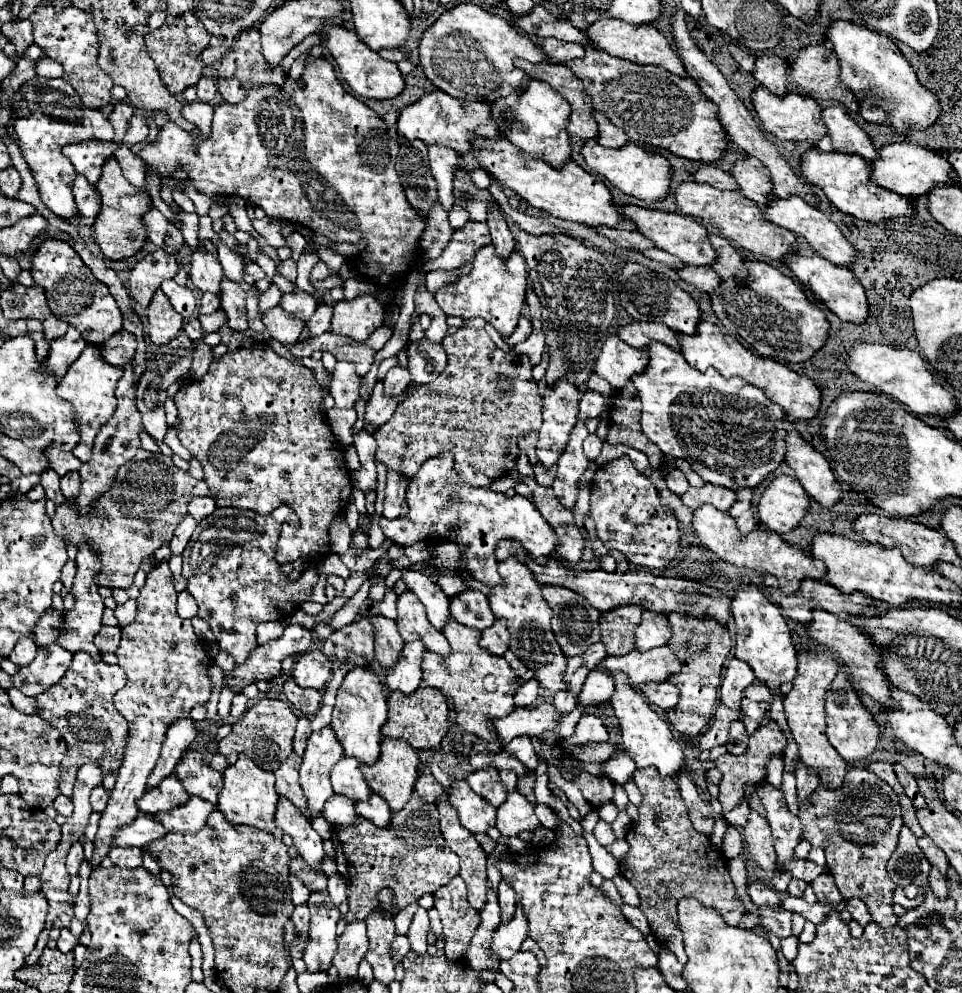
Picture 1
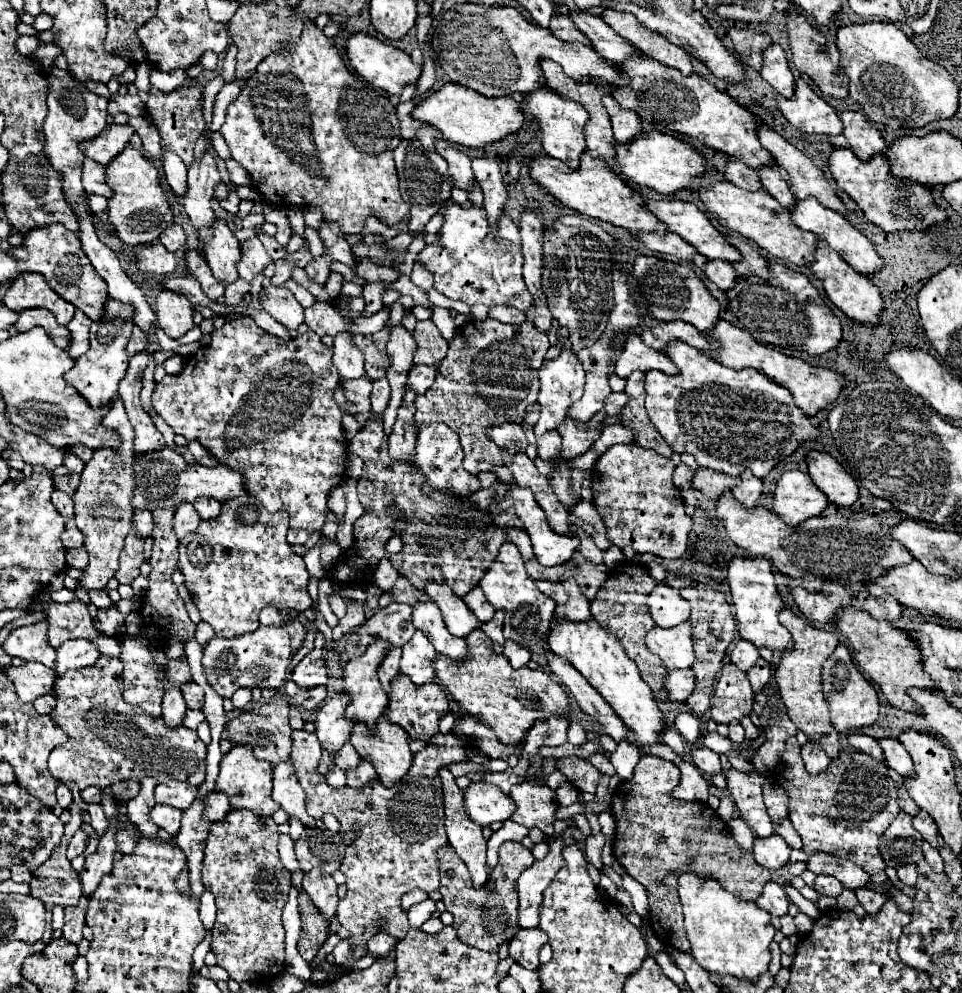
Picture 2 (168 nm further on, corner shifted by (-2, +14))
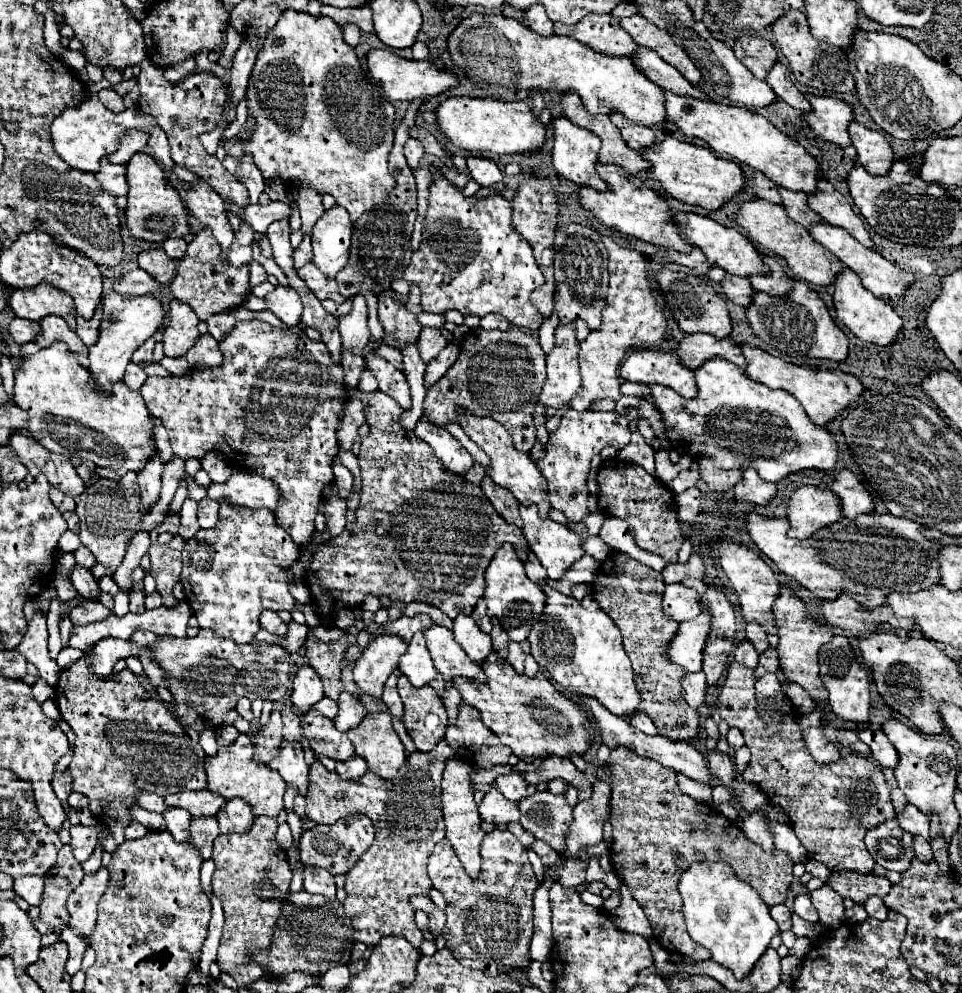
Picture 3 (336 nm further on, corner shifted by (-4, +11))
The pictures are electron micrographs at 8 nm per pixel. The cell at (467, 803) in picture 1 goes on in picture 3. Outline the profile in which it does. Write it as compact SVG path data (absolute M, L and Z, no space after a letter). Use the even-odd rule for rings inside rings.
M491 788L481 806L479 806L479 814L483 822L491 822L491 824L507 824L507 822L519 822L521 812L517 808L515 802L509 802L505 796L501 796L501 792L497 792L497 788Z

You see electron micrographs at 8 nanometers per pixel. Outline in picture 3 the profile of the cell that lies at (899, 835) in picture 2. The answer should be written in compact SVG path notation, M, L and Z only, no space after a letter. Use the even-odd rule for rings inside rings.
M887 820L865 834L865 848L885 870L903 872L913 860L913 836L903 832L897 820Z

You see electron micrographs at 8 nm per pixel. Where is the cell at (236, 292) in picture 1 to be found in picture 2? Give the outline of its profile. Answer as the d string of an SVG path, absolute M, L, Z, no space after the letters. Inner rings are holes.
M215 219L215 225L211 229L201 229L199 235L205 243L205 259L217 281L223 281L225 285L235 283L239 279L237 263L241 257L241 249L233 231L227 227L225 221Z

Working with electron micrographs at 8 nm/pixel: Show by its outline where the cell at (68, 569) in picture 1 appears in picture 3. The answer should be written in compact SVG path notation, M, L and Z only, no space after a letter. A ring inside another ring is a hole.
M81 544L73 554L75 554L77 564L81 564L81 566L85 566L85 568L93 568L93 564L95 564L95 556L89 552L89 548L85 548L85 546Z

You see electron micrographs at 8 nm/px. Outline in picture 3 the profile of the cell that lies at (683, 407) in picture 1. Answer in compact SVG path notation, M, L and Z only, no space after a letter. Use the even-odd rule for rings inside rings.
M711 358L701 368L695 370L697 380L697 398L685 400L677 392L665 386L651 386L651 396L655 408L661 412L661 420L665 424L665 434L679 454L691 456L693 460L709 454L717 466L721 468L755 468L761 478L767 482L781 482L785 476L801 472L801 470L821 470L831 474L837 464L837 442L833 434L817 424L813 424L801 404L783 390L771 390L765 384L759 384L745 376L745 372L723 360Z

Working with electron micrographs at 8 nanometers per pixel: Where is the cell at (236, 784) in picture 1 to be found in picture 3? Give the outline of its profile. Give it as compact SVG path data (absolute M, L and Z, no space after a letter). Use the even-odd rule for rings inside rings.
M239 734L239 738L225 748L219 748L215 756L205 758L205 774L207 788L225 796L225 798L241 798L245 800L257 816L277 816L283 810L283 794L287 784L265 764L257 764L253 760L253 742L249 736Z

